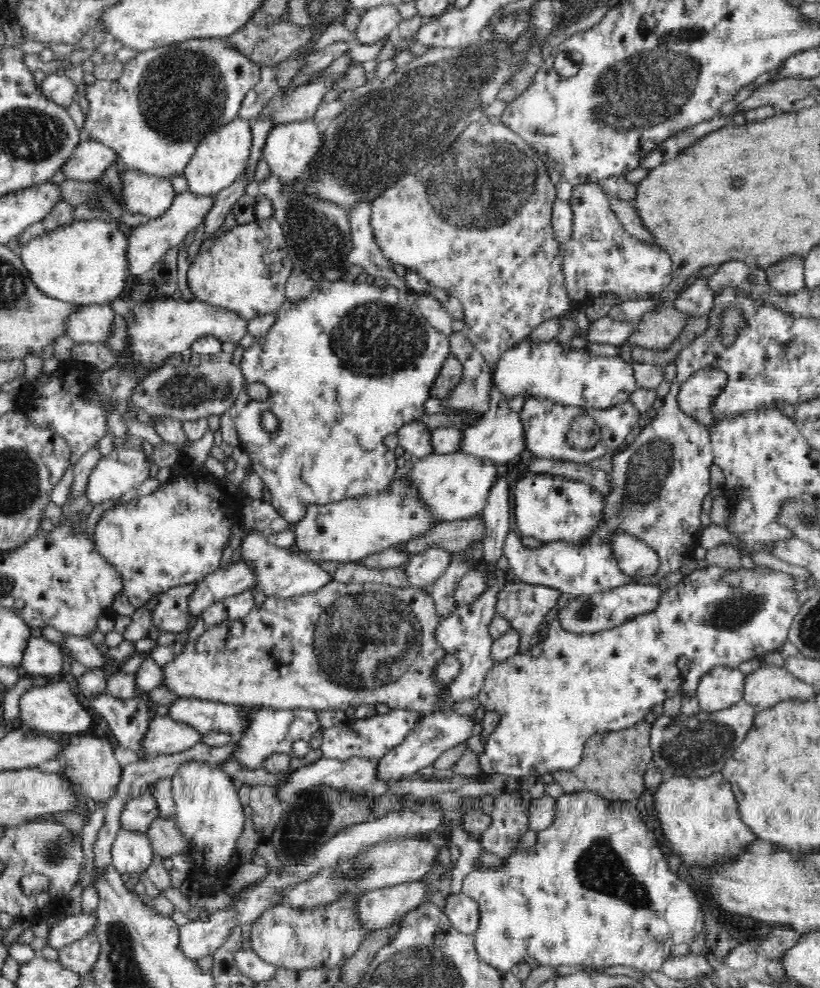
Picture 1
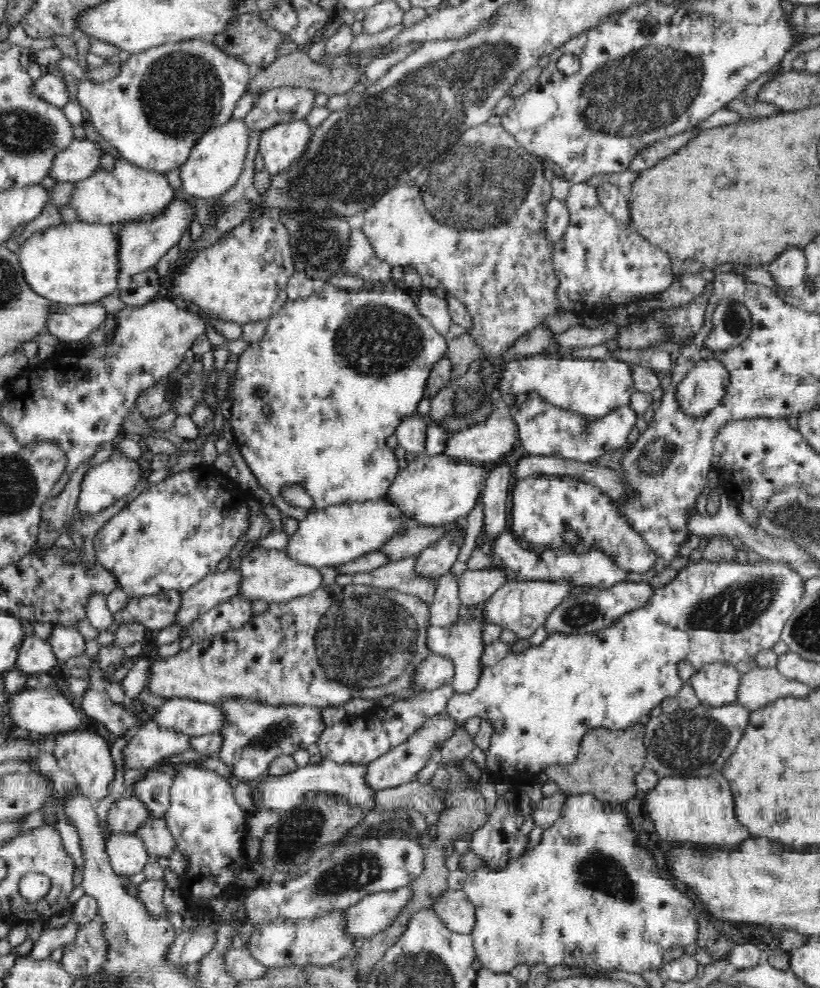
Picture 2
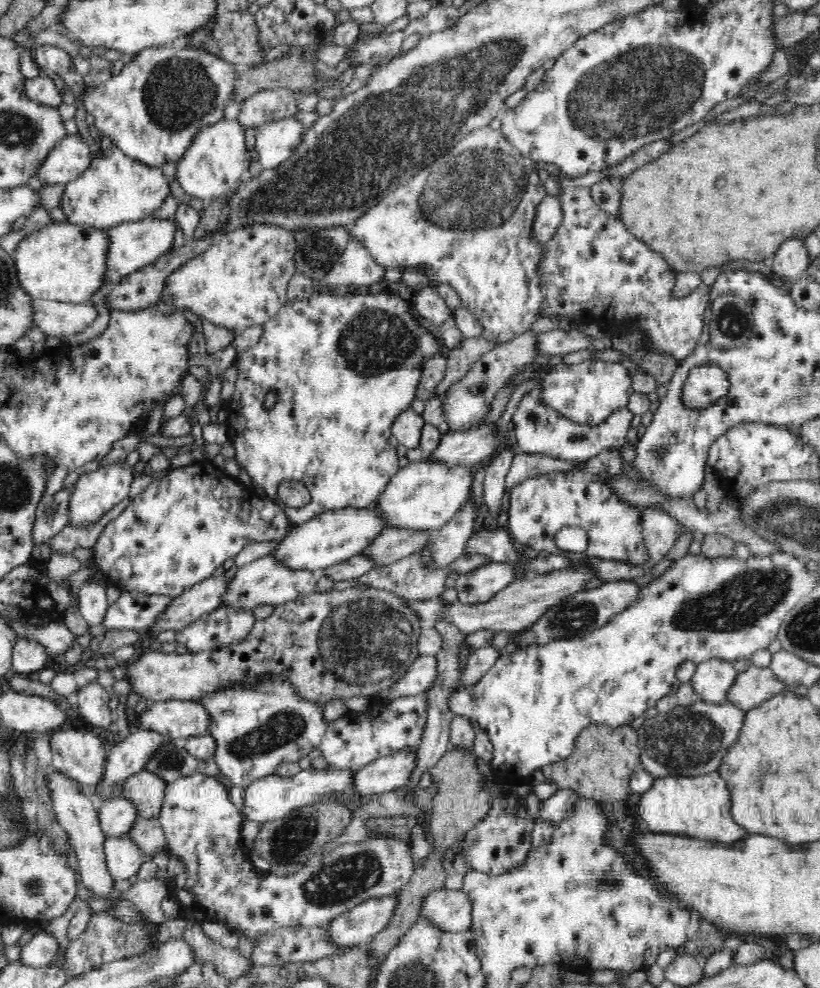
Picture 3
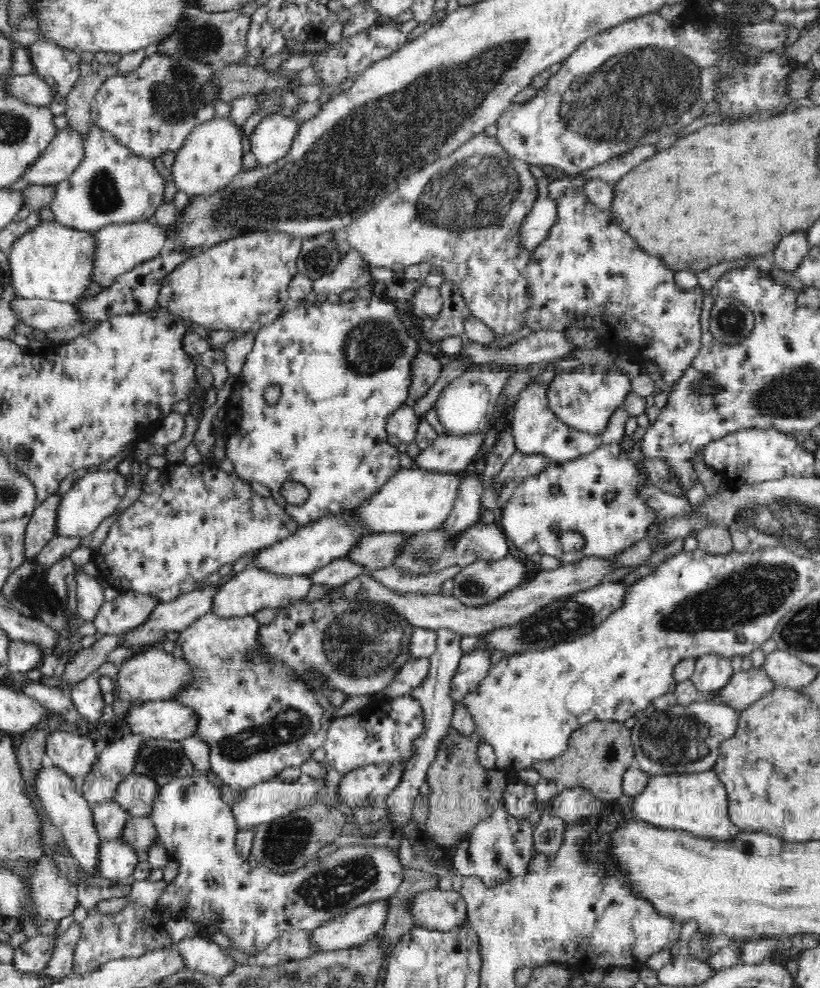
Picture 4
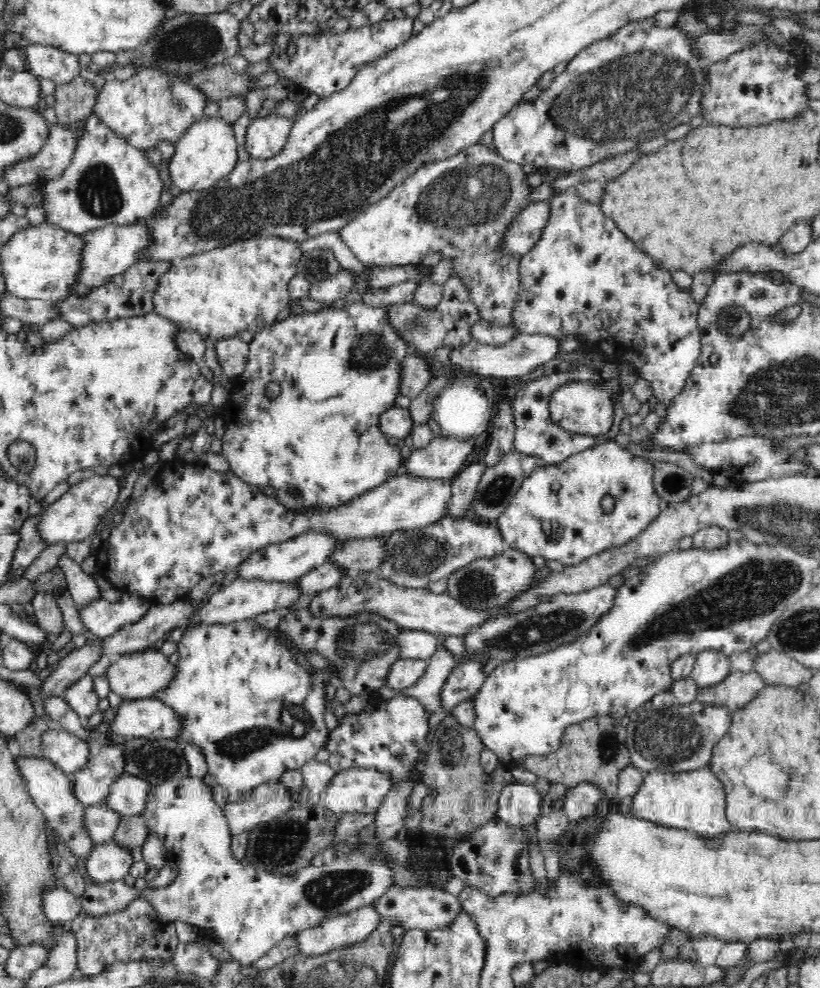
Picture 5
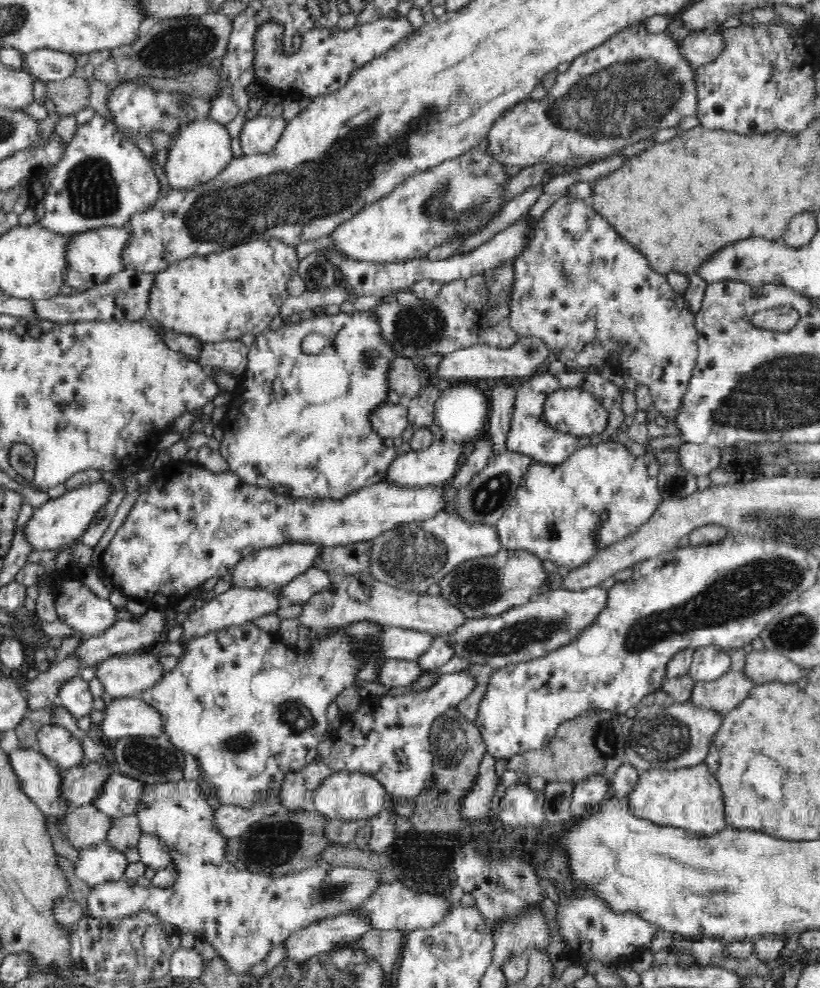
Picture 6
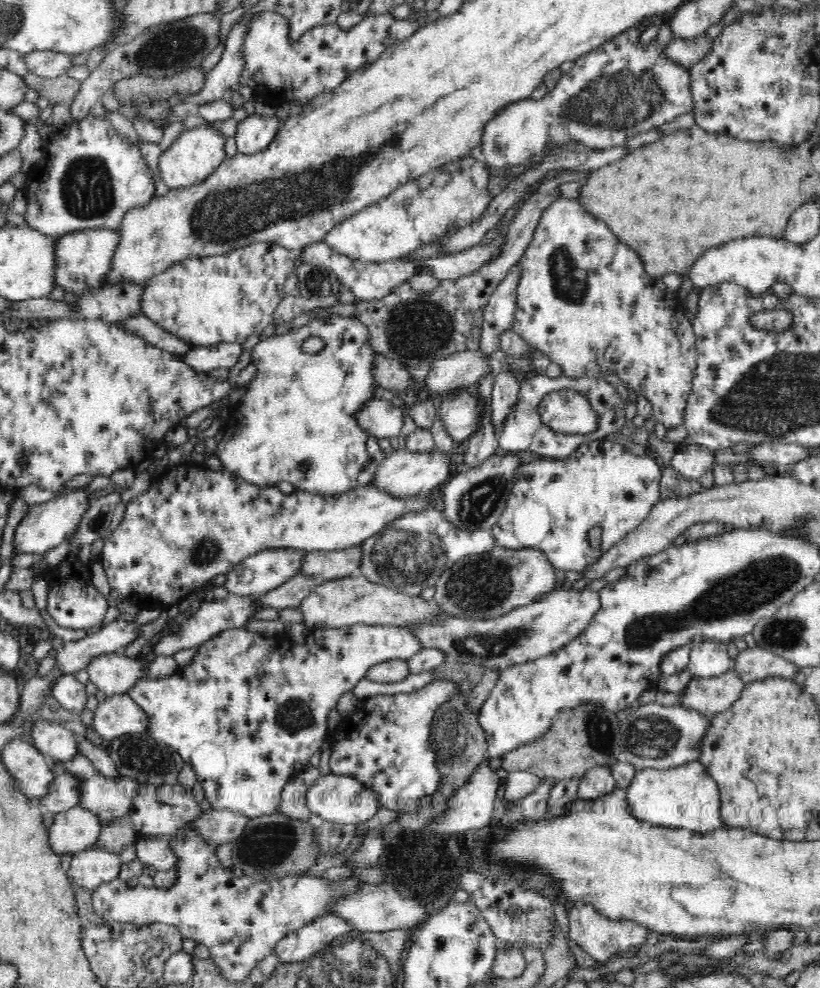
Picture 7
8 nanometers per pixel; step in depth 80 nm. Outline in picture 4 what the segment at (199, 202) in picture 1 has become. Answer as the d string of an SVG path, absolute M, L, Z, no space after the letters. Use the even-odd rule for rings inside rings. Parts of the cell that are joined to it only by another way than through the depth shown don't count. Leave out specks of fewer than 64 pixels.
M153 219L148 221L131 222L126 224L109 225L94 231L99 241L97 250L97 266L95 283L104 287L112 286L118 276L134 271L139 265L148 263L156 258L166 240L169 240L170 229L164 224L158 224Z

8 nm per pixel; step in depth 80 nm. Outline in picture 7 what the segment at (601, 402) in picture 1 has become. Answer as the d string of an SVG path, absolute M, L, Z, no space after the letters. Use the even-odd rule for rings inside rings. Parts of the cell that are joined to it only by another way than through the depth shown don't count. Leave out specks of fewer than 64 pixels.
M573 388L546 394L538 410L543 424L554 432L586 435L600 428L600 413Z

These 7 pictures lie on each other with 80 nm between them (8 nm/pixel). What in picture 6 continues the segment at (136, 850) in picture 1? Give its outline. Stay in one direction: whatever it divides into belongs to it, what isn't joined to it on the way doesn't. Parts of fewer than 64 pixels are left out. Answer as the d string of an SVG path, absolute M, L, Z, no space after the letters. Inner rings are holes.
M106 840L94 847L79 851L74 874L88 886L93 887L124 878L128 864L126 854L118 851Z

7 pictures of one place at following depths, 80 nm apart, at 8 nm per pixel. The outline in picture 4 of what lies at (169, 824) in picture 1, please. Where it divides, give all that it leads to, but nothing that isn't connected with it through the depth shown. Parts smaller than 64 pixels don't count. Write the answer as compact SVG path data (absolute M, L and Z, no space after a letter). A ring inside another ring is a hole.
M131 817L121 838L134 847L134 851L140 854L140 860L144 860L150 848L160 843L158 835L155 823L150 817Z

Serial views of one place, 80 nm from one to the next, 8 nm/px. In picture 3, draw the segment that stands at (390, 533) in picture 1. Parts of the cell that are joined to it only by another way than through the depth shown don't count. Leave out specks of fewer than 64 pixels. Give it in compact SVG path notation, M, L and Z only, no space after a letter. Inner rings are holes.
M378 505L328 509L292 528L272 553L278 557L278 561L290 567L320 573L334 564L346 562L354 556L366 553L367 547L374 544L378 536L388 528L390 522L384 517L384 511Z

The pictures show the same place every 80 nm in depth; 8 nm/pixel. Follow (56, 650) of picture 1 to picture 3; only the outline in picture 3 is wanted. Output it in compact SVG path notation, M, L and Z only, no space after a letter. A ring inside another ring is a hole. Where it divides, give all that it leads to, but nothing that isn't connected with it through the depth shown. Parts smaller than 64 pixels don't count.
M32 637L19 638L12 654L12 668L16 673L30 676L46 668L50 664L50 656L40 641Z

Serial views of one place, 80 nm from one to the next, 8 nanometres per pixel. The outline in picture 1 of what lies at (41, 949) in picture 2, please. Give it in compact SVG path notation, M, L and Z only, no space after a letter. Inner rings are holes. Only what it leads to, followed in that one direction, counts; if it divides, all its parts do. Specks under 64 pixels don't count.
M82 909L76 916L65 916L57 922L57 925L49 928L46 946L59 949L75 940L86 938L88 932L95 930L96 922L96 912L88 913L86 909Z

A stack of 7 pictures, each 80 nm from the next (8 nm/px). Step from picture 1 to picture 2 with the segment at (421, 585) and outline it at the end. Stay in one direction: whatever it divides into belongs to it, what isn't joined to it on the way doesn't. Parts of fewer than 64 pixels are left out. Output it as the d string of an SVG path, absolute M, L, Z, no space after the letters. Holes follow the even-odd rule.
M450 530L440 542L428 546L415 558L414 572L418 578L436 580L446 574L456 562L464 534L459 530ZM458 531L458 534L455 532Z

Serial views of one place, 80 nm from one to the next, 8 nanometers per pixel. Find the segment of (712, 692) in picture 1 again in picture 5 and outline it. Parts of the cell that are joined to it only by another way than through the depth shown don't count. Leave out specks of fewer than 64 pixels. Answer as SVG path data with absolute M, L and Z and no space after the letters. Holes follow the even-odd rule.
M706 650L695 657L691 678L702 689L721 684L730 673L730 659L724 653Z

